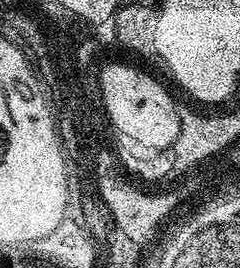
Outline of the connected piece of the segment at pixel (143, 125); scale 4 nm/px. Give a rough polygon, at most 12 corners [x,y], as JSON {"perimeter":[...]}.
{"perimeter":[[98,71],[99,97],[128,143],[170,151],[181,110],[153,75]]}

